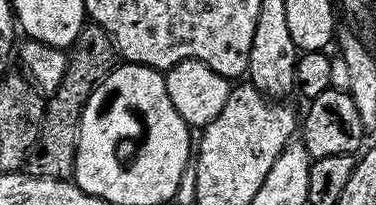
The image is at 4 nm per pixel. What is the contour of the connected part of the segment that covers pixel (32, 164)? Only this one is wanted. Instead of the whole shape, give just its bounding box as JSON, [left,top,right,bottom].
[25,23,117,181]

